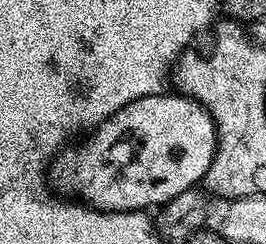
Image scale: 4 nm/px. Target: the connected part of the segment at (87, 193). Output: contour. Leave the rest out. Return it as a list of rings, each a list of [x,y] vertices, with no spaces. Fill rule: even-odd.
[[[165,91],[158,95],[134,99],[130,103],[126,103],[126,107],[122,107],[122,111],[108,114],[106,120],[96,126],[87,139],[81,140],[75,147],[65,148],[55,160],[51,162],[50,181],[61,194],[71,195],[73,198],[79,199],[83,204],[91,205],[92,208],[99,209],[105,213],[135,213],[137,211],[148,211],[151,210],[151,205],[163,207],[170,199],[174,199],[174,195],[182,195],[182,191],[199,186],[201,182],[203,182],[206,171],[210,167],[210,163],[214,159],[215,154],[216,124],[212,121],[212,114],[209,113],[200,102],[193,101],[191,97],[177,95],[172,91]]]

